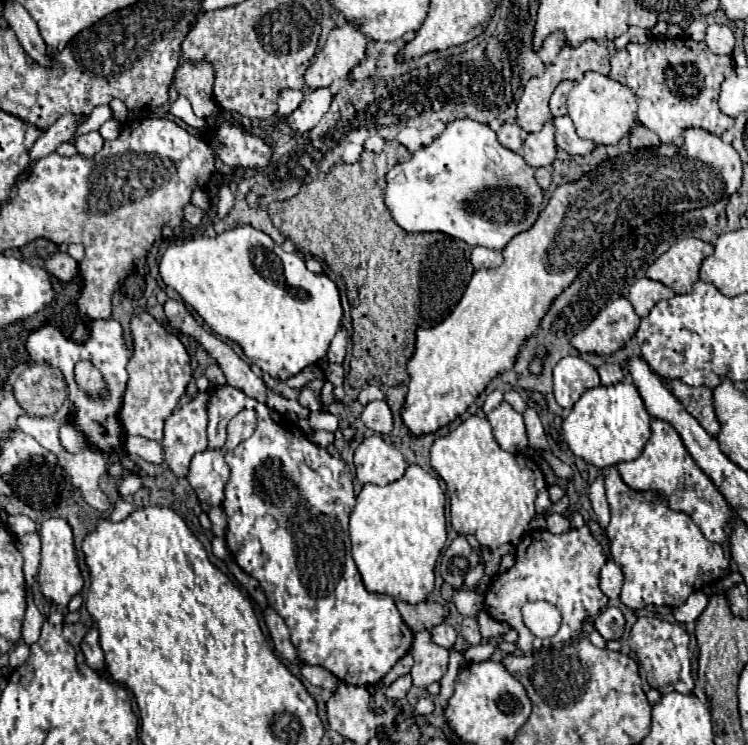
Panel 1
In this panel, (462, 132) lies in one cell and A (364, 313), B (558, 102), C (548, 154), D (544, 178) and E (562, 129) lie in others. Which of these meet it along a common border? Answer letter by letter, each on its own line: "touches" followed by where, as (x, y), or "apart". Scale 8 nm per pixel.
A: touches (412, 232)
B: apart
C: touches (526, 162)
D: touches (538, 184)
E: apart

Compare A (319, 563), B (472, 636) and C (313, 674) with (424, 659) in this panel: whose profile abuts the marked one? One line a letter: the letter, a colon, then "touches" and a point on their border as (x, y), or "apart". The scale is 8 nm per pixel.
A: touches (412, 642)
B: apart
C: apart

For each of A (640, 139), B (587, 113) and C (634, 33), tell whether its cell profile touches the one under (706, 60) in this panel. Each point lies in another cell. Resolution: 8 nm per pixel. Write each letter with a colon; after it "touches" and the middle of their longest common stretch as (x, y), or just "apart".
A: touches (650, 130)
B: touches (631, 92)
C: touches (633, 42)

